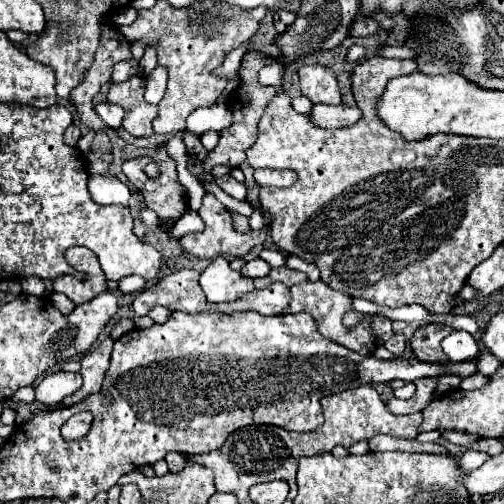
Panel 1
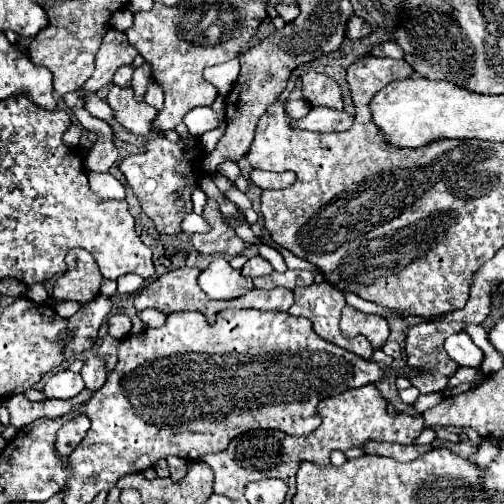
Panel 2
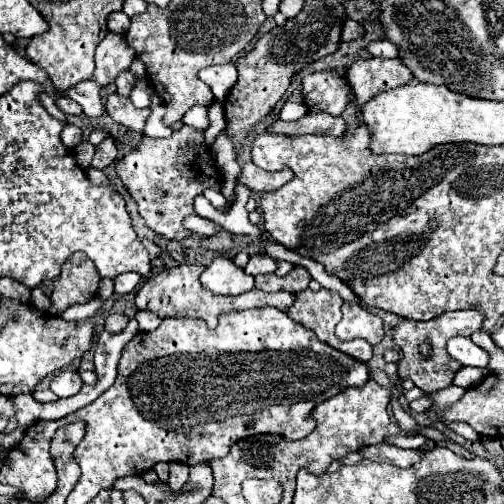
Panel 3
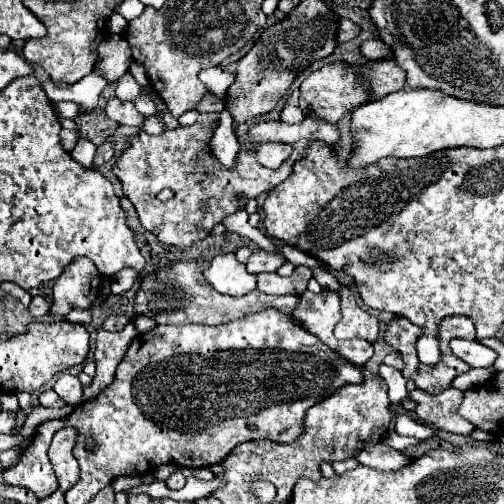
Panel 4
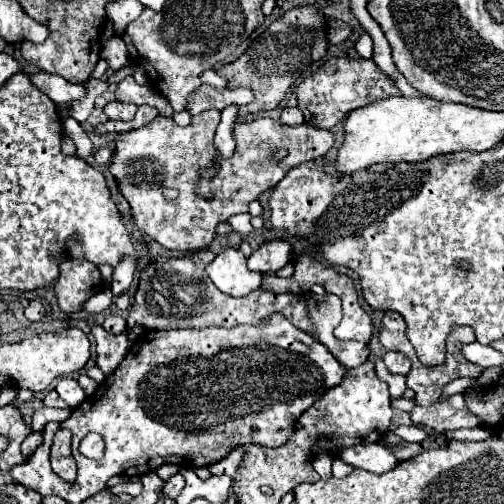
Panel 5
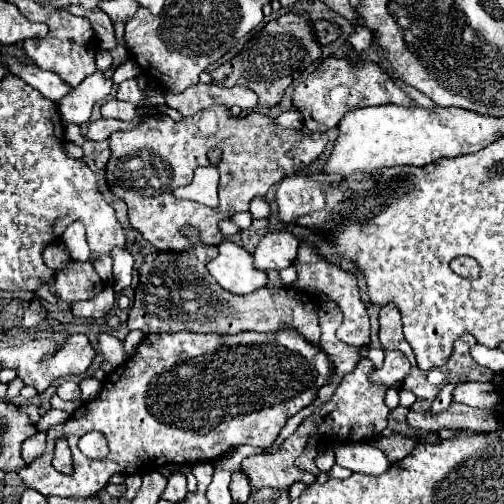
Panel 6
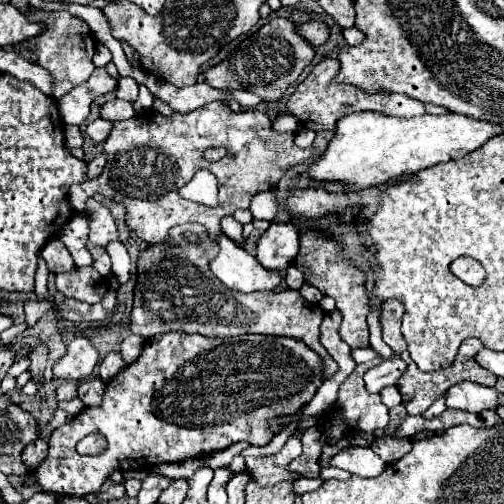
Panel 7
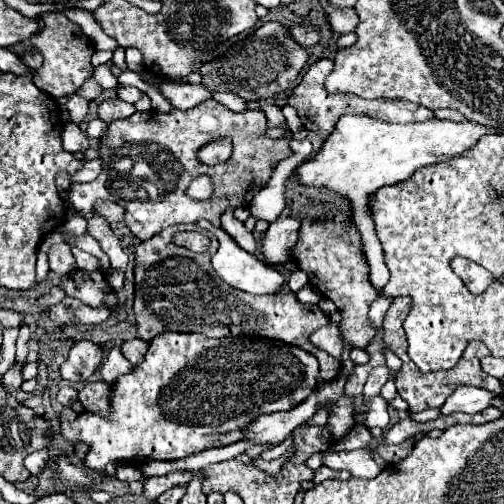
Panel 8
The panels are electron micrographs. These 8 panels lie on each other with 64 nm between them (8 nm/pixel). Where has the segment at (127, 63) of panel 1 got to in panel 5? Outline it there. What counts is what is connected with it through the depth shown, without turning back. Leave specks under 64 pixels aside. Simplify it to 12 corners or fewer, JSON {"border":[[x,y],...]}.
{"border":[[132,76],[118,84],[116,100],[150,104],[166,118],[174,114],[156,88],[140,86]]}

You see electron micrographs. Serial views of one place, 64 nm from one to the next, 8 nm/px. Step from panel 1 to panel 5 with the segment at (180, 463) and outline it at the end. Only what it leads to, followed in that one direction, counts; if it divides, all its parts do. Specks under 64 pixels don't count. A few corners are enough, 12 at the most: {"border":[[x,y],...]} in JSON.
{"border":[[174,474],[164,484],[168,498],[176,498],[184,488],[184,476]]}

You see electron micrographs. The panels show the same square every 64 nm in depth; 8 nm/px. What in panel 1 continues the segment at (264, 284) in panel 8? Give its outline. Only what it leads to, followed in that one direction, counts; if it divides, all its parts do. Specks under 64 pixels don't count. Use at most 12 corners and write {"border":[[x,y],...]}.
{"border":[[224,256],[202,272],[200,286],[212,304],[234,302],[254,290]]}

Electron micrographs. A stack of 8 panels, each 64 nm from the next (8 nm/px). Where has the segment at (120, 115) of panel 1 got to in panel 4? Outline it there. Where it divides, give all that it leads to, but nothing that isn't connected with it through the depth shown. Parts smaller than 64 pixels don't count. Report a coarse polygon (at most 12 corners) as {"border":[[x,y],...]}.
{"border":[[96,72],[76,84],[42,82],[50,102],[70,100],[94,112],[106,80]]}

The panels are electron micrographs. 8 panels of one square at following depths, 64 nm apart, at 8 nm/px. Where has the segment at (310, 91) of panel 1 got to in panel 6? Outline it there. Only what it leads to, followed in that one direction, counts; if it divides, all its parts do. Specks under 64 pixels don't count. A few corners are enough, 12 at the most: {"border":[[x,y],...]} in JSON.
{"border":[[326,58],[294,88],[308,130],[412,104],[376,62]]}

